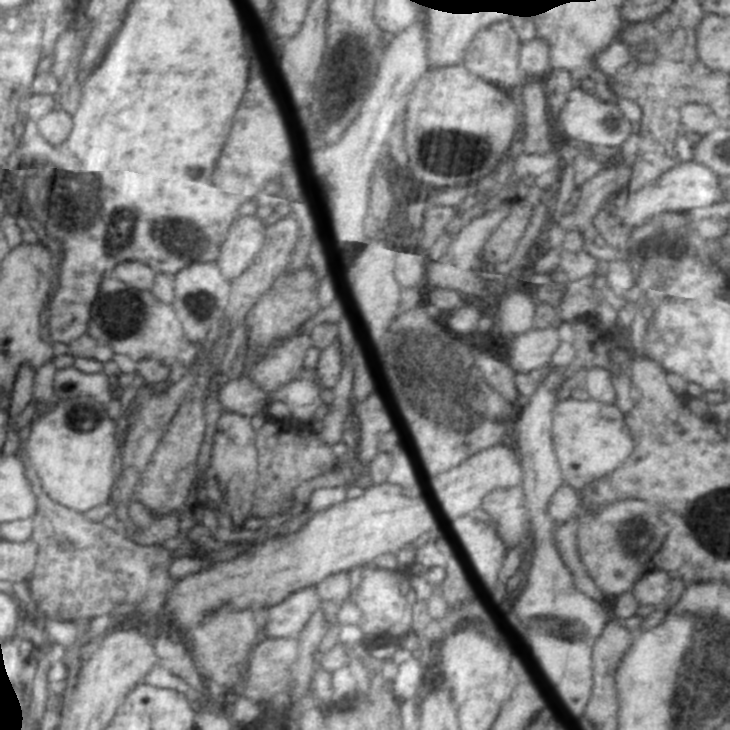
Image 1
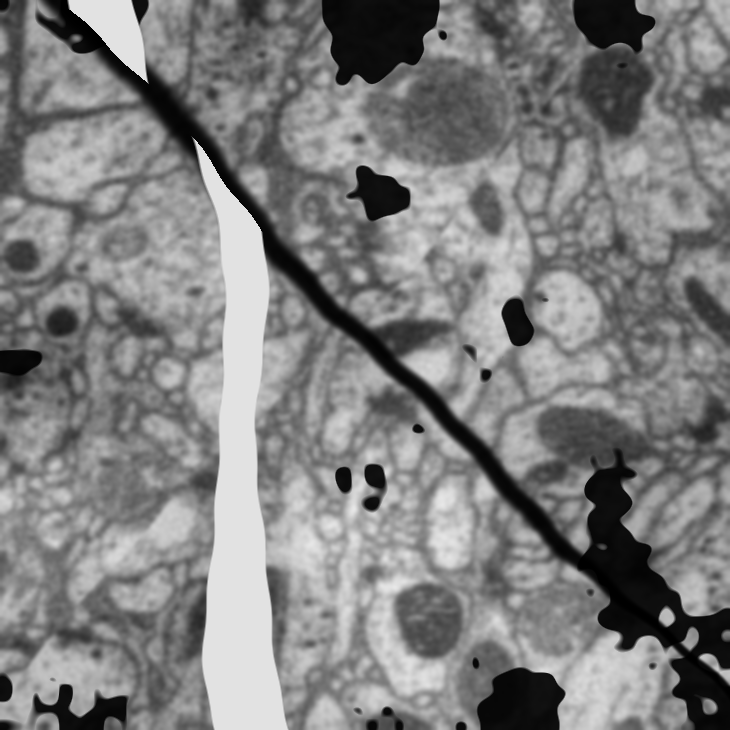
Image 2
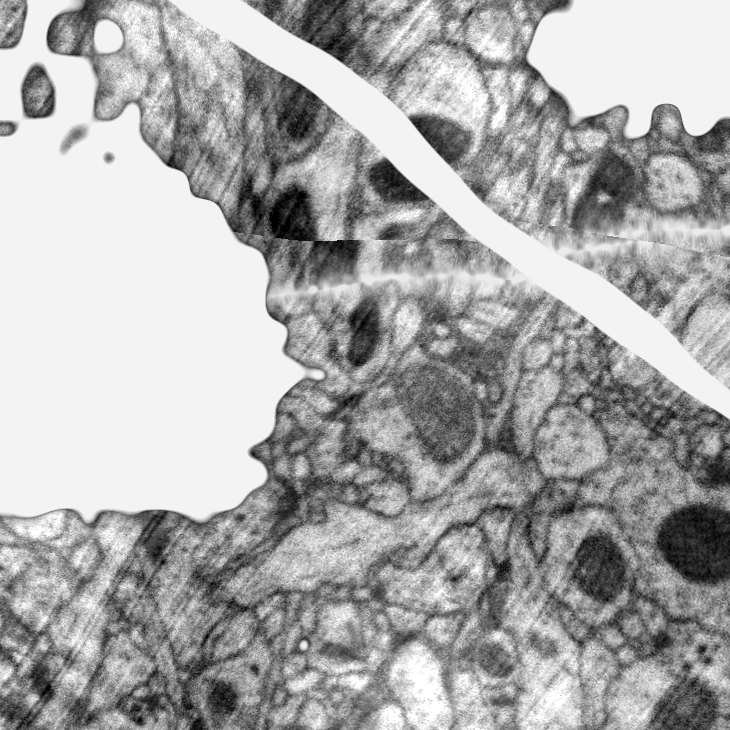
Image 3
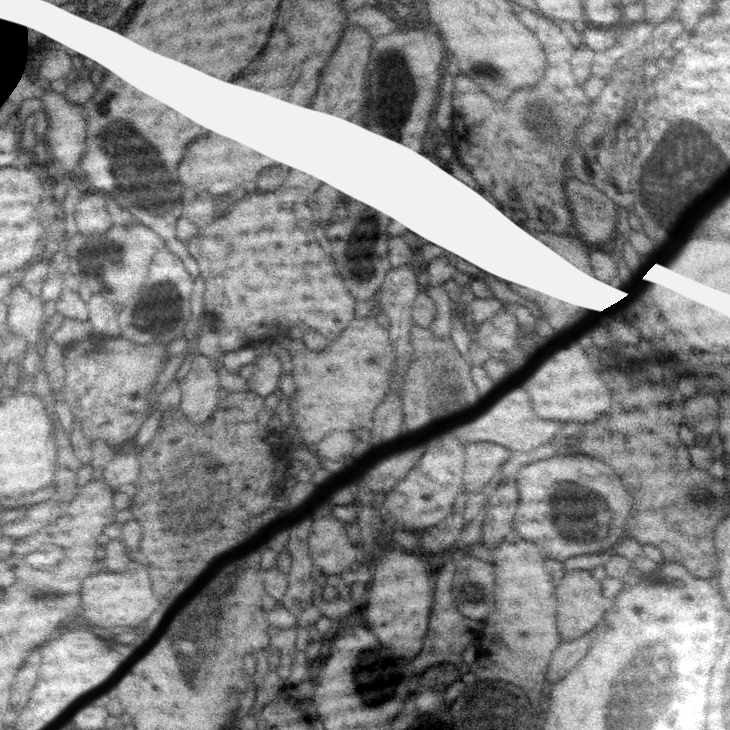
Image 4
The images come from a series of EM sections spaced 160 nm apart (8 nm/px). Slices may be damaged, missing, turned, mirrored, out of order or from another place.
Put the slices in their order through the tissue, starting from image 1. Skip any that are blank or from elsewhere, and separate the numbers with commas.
1, 3, 4, 2

